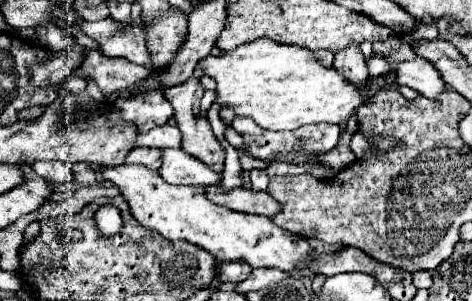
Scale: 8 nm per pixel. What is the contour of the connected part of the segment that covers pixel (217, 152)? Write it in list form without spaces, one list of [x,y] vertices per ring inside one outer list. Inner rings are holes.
[[[189,78],[187,82],[183,82],[183,84],[179,84],[179,86],[167,88],[163,94],[165,94],[165,98],[167,98],[167,100],[173,104],[173,108],[175,108],[177,128],[179,128],[181,134],[183,134],[181,148],[183,148],[187,154],[191,154],[193,158],[205,162],[205,164],[207,164],[211,170],[215,170],[217,174],[221,174],[221,172],[223,172],[223,162],[225,162],[225,150],[221,148],[219,140],[215,138],[209,120],[207,120],[207,118],[201,118],[201,114],[199,114],[199,102],[201,102],[201,98],[203,98],[203,92],[205,92],[205,90],[203,90],[201,82],[199,82],[197,78]]]

